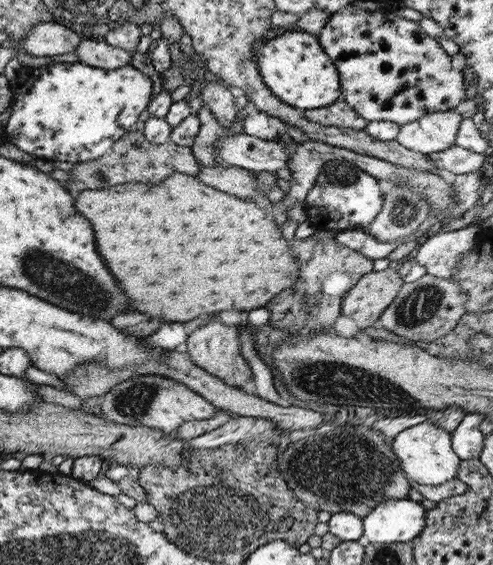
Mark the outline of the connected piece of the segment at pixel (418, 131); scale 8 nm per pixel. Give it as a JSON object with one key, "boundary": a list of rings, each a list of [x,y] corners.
{"boundary":[[[460,109],[427,113],[413,122],[402,124],[394,139],[401,146],[421,154],[439,152],[454,144],[462,120]]]}

